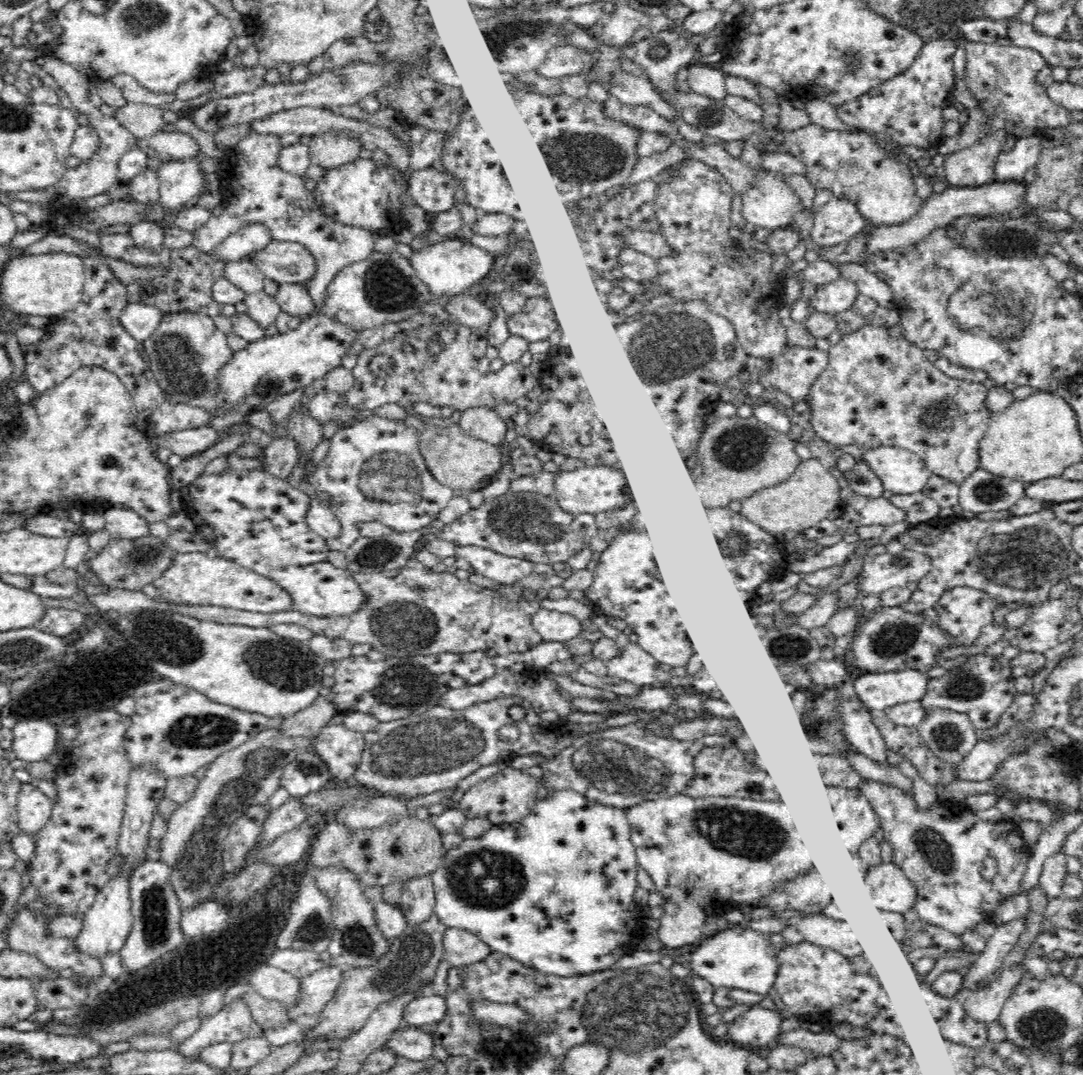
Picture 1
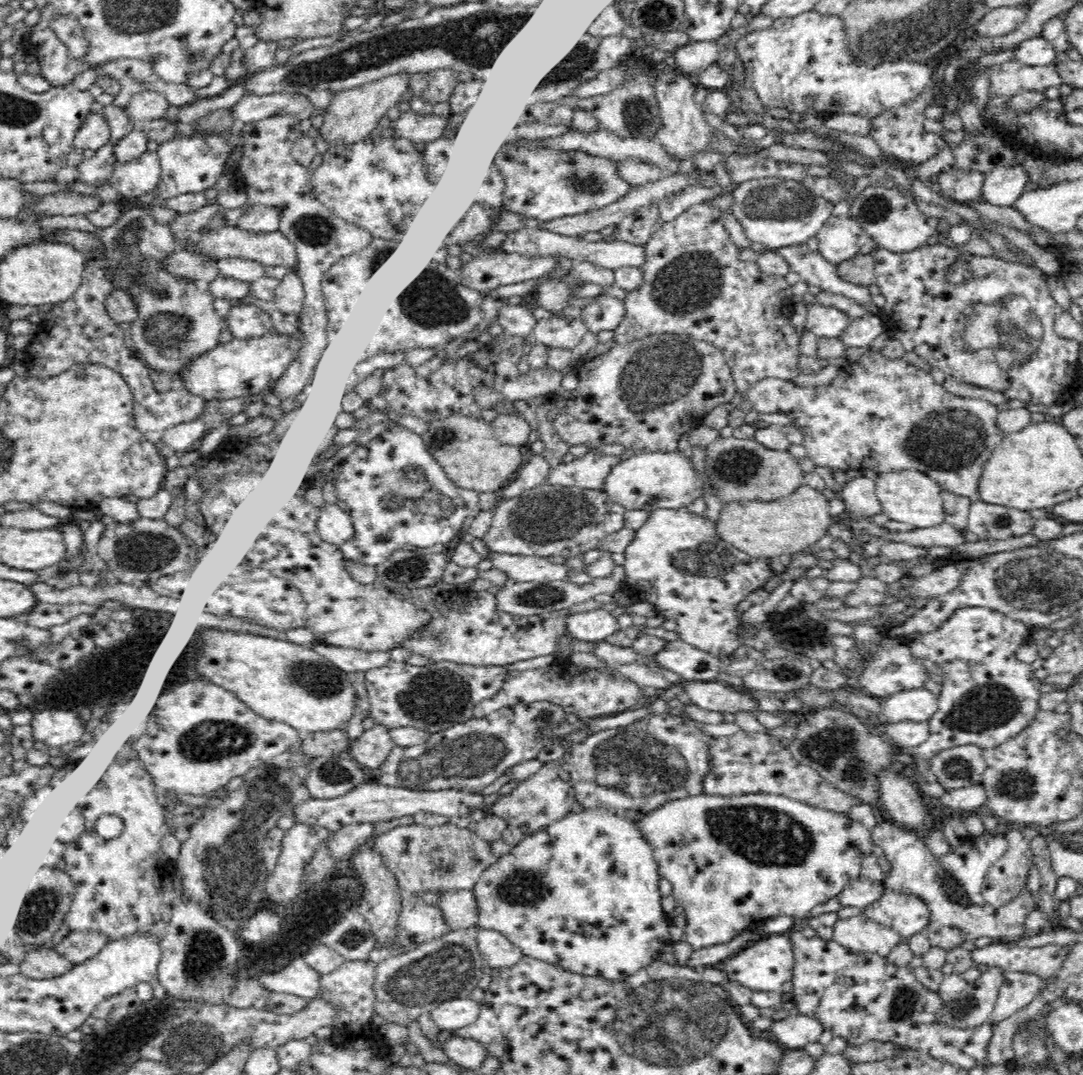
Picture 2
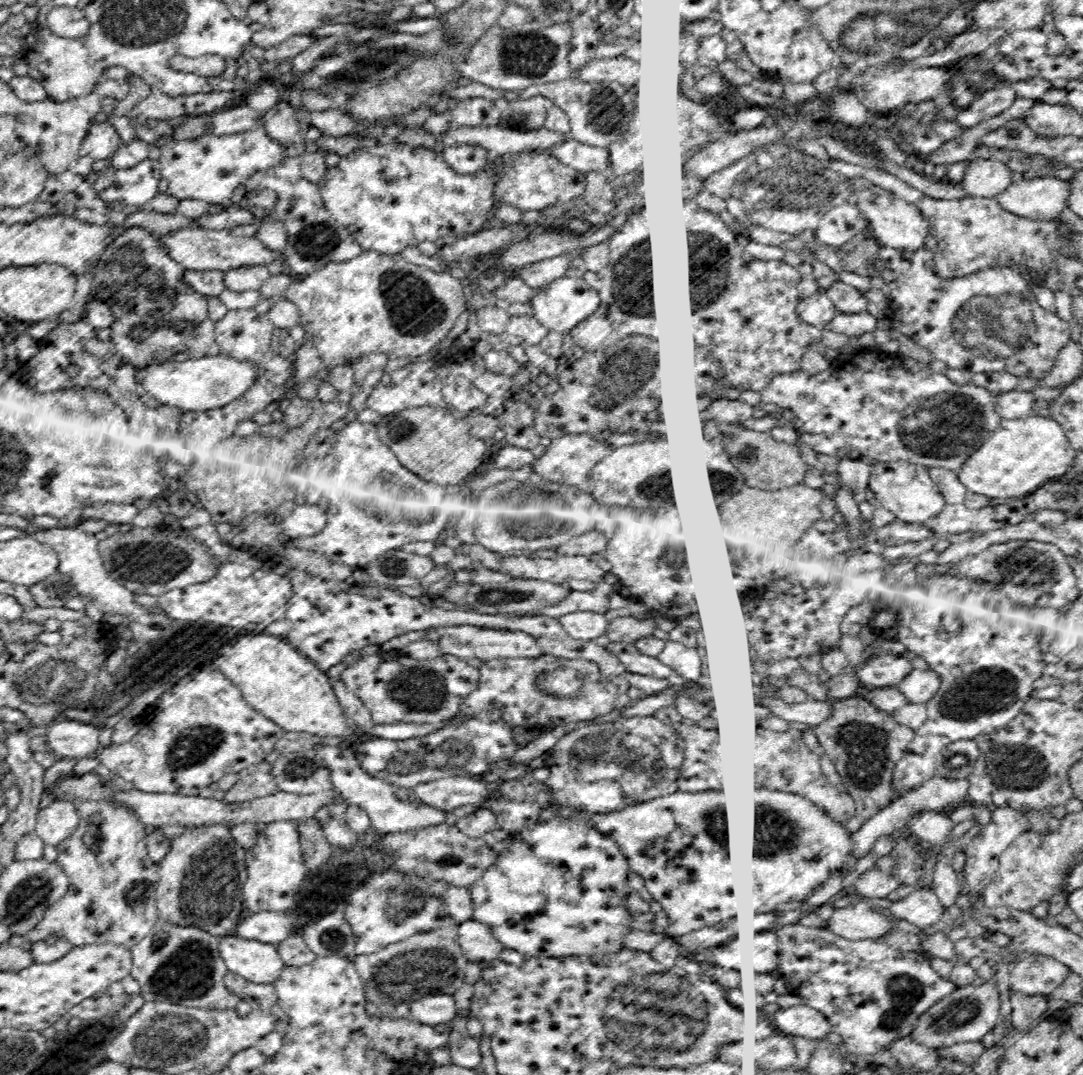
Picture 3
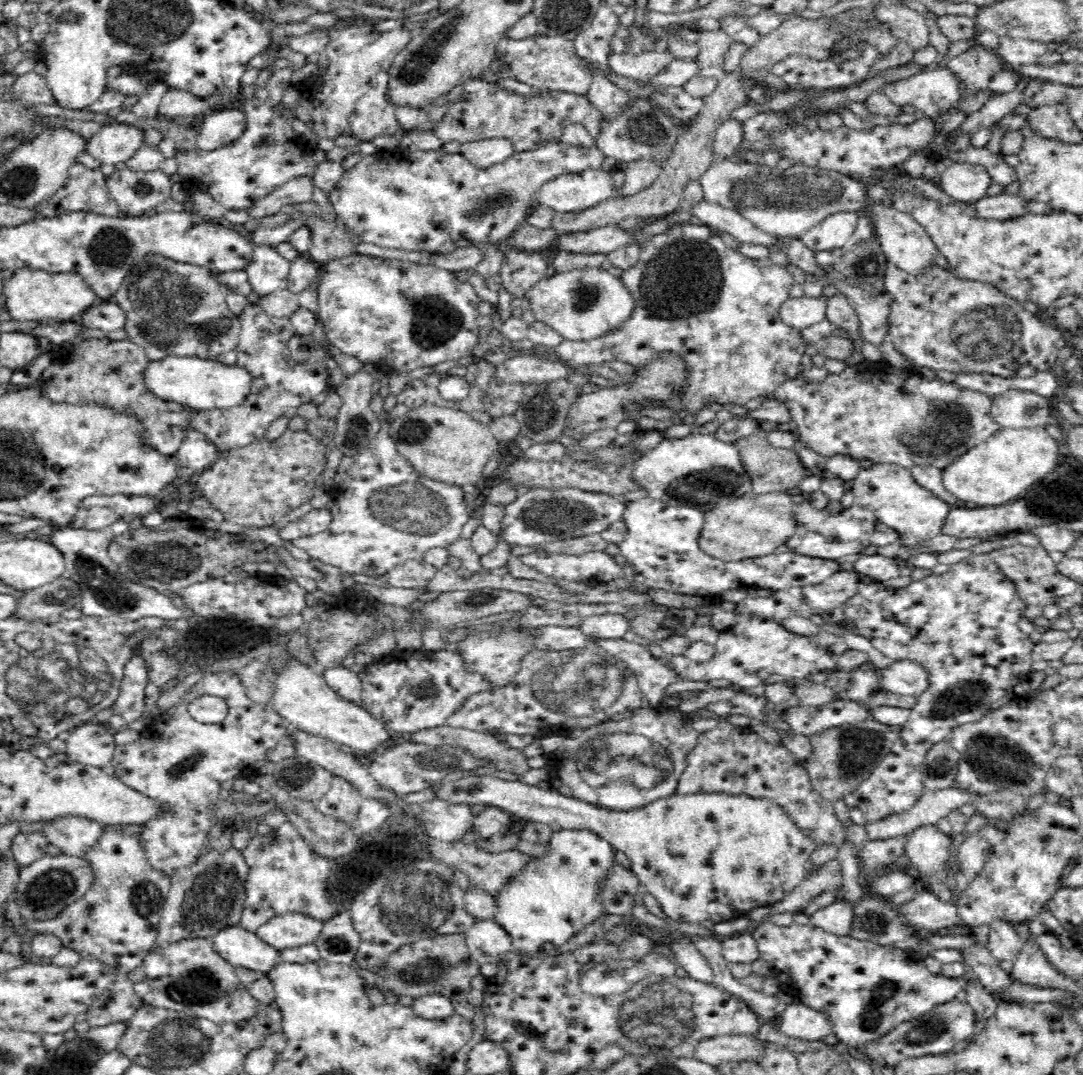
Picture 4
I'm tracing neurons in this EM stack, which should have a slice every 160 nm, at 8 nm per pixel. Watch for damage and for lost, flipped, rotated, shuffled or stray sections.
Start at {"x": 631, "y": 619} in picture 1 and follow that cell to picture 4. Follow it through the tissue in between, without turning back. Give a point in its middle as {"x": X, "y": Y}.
{"x": 663, "y": 542}

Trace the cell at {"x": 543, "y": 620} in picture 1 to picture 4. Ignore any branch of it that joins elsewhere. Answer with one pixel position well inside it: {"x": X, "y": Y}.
{"x": 609, "y": 626}

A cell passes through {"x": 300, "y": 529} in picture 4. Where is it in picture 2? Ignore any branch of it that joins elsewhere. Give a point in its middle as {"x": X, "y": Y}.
{"x": 335, "y": 525}

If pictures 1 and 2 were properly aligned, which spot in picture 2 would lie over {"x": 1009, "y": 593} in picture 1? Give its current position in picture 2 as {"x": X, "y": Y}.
{"x": 1023, "y": 617}

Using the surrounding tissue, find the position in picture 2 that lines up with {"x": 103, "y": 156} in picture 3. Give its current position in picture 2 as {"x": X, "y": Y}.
{"x": 102, "y": 149}

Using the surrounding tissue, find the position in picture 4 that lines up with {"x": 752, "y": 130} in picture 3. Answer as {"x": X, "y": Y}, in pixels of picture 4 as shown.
{"x": 739, "y": 133}

